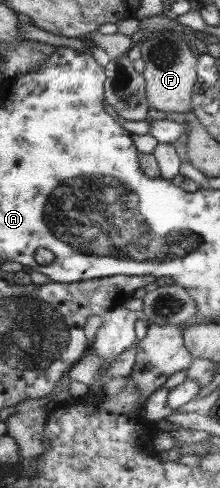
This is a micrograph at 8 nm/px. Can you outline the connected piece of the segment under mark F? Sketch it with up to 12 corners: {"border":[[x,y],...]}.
{"border":[[171,27],[140,41],[149,108],[186,112],[197,62]]}

